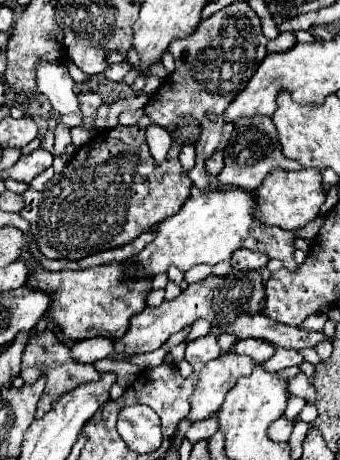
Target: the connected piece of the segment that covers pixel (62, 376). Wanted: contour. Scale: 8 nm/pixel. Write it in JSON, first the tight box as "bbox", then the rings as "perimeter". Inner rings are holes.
{"bbox":[22,330,100,420],"perimeter":[[[42,330],[42,332],[32,332],[30,334],[30,342],[24,350],[24,366],[22,366],[22,378],[24,382],[34,382],[42,372],[46,372],[48,380],[46,380],[46,388],[44,388],[44,394],[40,396],[40,402],[38,402],[38,408],[36,408],[36,418],[40,420],[48,410],[50,410],[50,404],[52,404],[52,398],[58,398],[64,390],[72,390],[74,386],[78,384],[84,384],[84,382],[92,382],[96,378],[100,378],[100,373],[96,372],[94,364],[80,364],[72,358],[70,354],[70,348],[64,346],[56,334],[52,330]]]}

